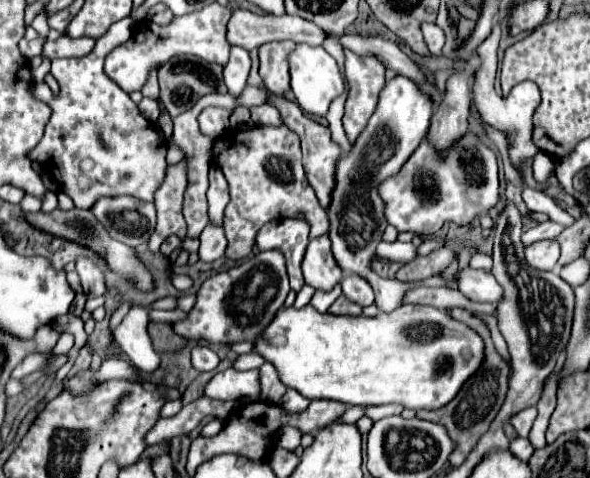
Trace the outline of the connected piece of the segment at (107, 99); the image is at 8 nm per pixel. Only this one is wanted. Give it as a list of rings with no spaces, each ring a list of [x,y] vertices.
[[[127,17],[123,21],[117,21],[109,27],[109,31],[95,43],[95,49],[85,57],[73,57],[73,59],[55,59],[51,63],[51,73],[59,83],[59,95],[53,95],[53,91],[47,85],[33,85],[33,97],[37,101],[43,101],[51,107],[53,115],[47,123],[43,141],[27,155],[31,161],[37,161],[51,177],[55,173],[55,181],[59,183],[61,191],[67,193],[75,207],[89,209],[99,197],[117,197],[117,195],[131,195],[141,201],[153,201],[153,193],[163,183],[165,175],[165,153],[167,143],[157,135],[153,123],[145,119],[139,111],[139,107],[131,101],[131,97],[113,83],[105,71],[103,71],[103,59],[111,49],[117,47],[117,41],[113,35],[127,35],[133,33],[133,19]]]

